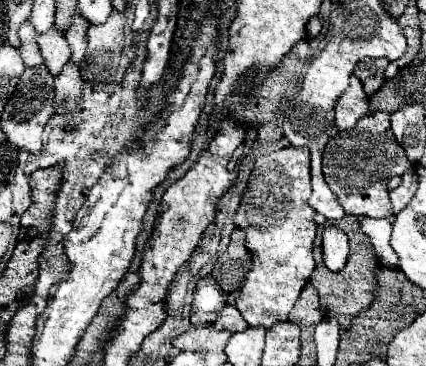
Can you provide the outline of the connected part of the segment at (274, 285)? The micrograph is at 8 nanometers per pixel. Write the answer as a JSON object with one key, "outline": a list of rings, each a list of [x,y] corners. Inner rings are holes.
{"outline":[[[284,148],[272,154],[258,156],[254,162],[252,174],[294,174],[290,182],[274,182],[274,186],[282,186],[286,194],[278,194],[278,202],[274,202],[274,218],[270,222],[262,222],[262,226],[246,226],[246,248],[252,254],[252,268],[246,276],[252,280],[252,298],[250,302],[236,302],[236,308],[248,322],[248,326],[264,326],[272,328],[276,322],[286,322],[288,314],[300,294],[300,290],[308,284],[308,278],[314,270],[312,258],[312,242],[316,232],[316,222],[312,220],[316,212],[310,210],[310,152],[306,148]]]}

